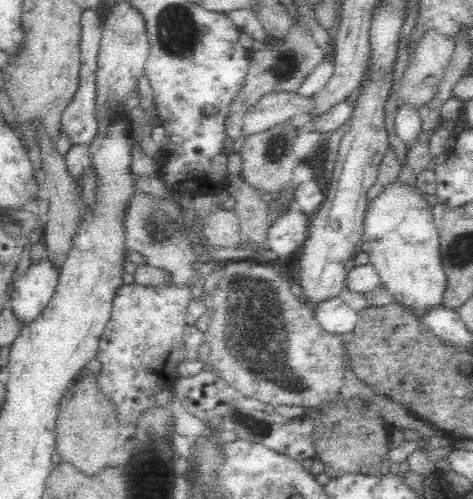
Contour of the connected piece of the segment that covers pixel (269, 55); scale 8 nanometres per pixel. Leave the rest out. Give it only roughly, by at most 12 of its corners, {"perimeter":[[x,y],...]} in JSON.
{"perimeter":[[304,23],[249,49],[245,84],[225,129],[235,141],[243,116],[267,92],[296,92],[327,58]]}

